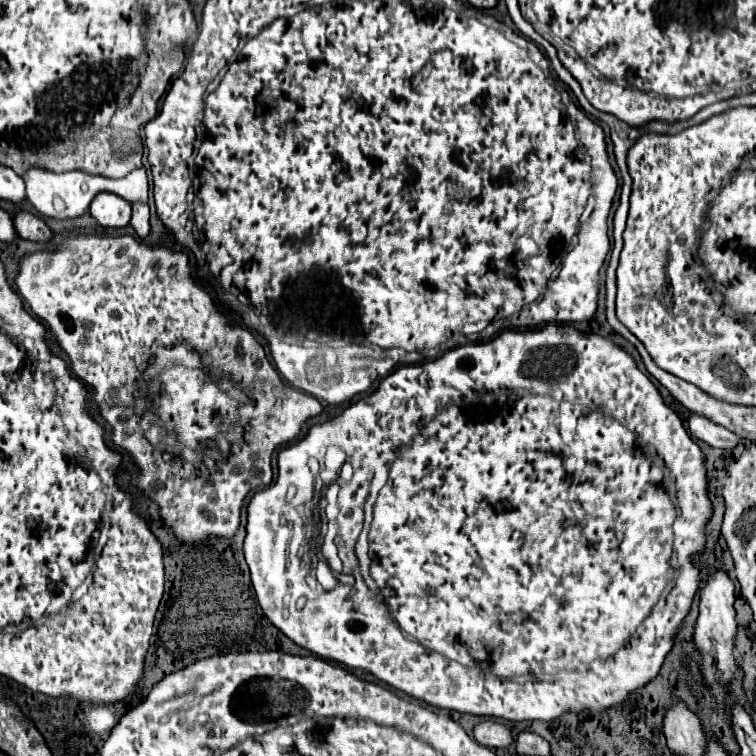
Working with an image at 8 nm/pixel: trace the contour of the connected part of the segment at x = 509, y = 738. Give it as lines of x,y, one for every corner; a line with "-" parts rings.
481,722
473,728
473,736
487,748
507,748
513,744
513,734
497,722

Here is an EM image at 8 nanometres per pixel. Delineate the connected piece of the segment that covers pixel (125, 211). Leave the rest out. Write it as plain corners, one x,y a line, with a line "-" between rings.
103,192
97,196
97,200
93,200
89,214
103,228
125,228
131,220
131,204
125,204
125,200
117,200
117,196

